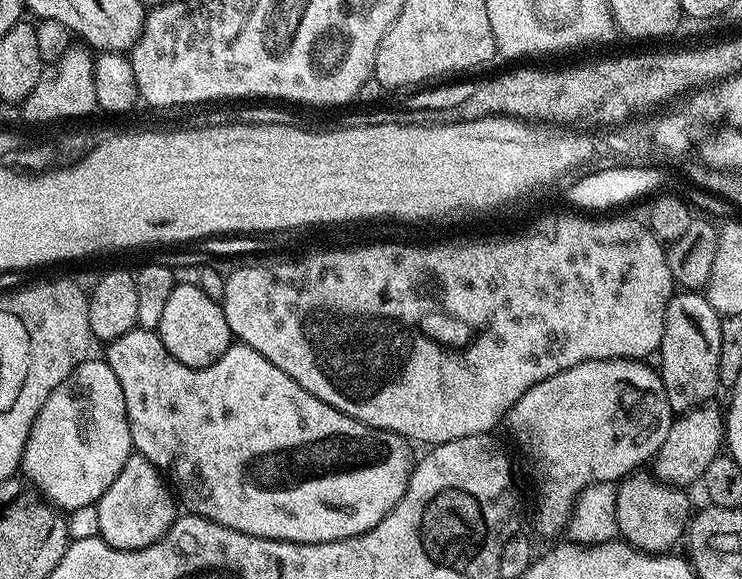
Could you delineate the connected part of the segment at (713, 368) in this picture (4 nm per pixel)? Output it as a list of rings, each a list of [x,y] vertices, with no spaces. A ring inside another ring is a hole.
[[[680,290],[668,299],[664,333],[658,349],[658,371],[666,398],[673,413],[687,412],[697,404],[713,399],[720,383],[720,355],[722,354],[722,330],[718,326],[718,313],[707,295],[696,290]]]

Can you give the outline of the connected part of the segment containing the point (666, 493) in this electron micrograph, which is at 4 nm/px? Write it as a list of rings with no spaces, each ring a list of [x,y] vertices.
[[[637,470],[624,477],[616,484],[616,513],[618,514],[618,530],[620,536],[632,547],[640,549],[642,552],[653,554],[668,554],[673,551],[676,543],[685,539],[688,522],[693,515],[694,507],[688,501],[688,496],[683,487],[668,483],[661,479],[659,475],[644,472],[648,470]]]

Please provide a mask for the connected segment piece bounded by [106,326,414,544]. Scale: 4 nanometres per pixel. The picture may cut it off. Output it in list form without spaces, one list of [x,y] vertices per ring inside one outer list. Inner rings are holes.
[[[137,326],[122,334],[122,338],[107,341],[106,348],[108,348],[106,359],[110,370],[114,370],[118,382],[122,382],[122,394],[126,398],[126,414],[133,449],[139,455],[145,456],[155,468],[160,469],[161,473],[172,472],[175,495],[179,497],[182,504],[184,499],[184,504],[188,507],[185,509],[189,513],[204,516],[207,520],[218,522],[230,530],[261,536],[267,540],[288,540],[291,544],[321,544],[345,540],[378,526],[378,522],[382,522],[382,518],[386,518],[386,514],[394,510],[394,506],[406,490],[414,460],[413,457],[408,457],[409,445],[405,437],[381,428],[371,428],[368,424],[358,422],[353,416],[347,416],[334,406],[314,398],[314,394],[302,390],[302,386],[298,386],[298,382],[294,382],[290,374],[282,374],[282,370],[278,370],[274,362],[262,358],[262,354],[258,354],[258,350],[250,346],[239,342],[233,343],[232,347],[226,350],[226,354],[218,358],[218,362],[205,368],[191,368],[173,358],[170,350],[166,350],[166,346],[155,331]]]

